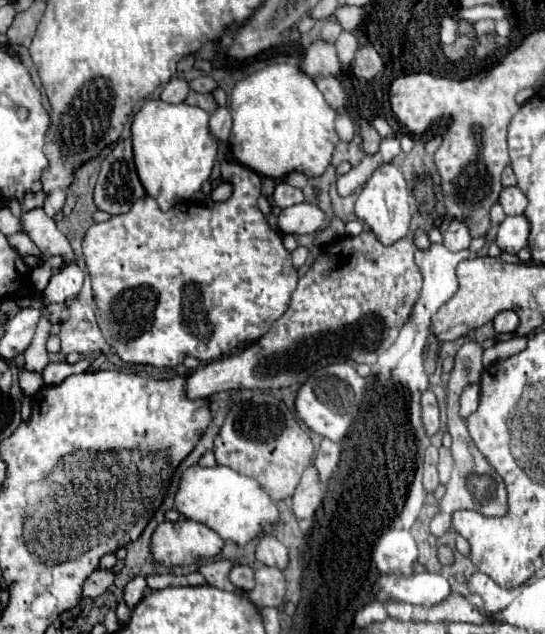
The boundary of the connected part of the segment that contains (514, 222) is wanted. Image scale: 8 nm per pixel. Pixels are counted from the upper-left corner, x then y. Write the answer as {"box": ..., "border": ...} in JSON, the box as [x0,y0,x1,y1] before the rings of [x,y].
{"box":[496,215,528,253],"border":[[[514,215],[514,217],[506,217],[500,223],[498,235],[496,235],[496,245],[506,251],[506,253],[518,253],[520,249],[524,249],[528,245],[528,221],[524,219],[524,215]]]}

